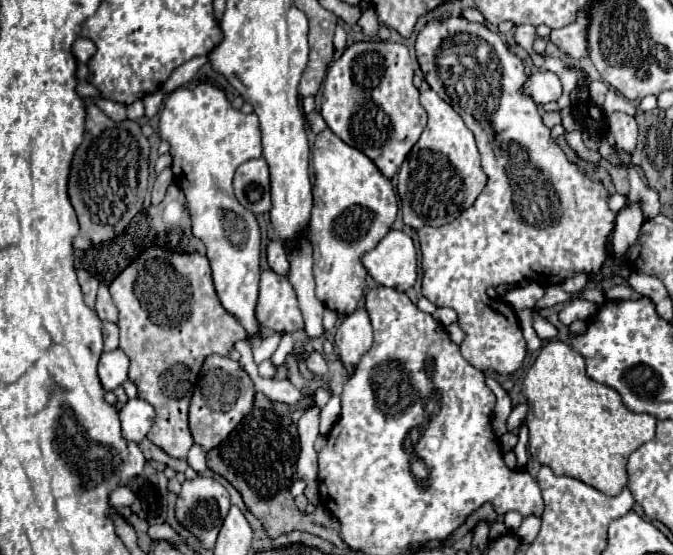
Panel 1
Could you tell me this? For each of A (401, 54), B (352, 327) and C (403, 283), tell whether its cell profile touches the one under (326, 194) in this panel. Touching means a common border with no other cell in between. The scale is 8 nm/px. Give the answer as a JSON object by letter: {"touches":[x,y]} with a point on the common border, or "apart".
{"A":{"touches":[360,152]},"B":{"touches":[353,310]},"C":{"touches":[369,250]}}

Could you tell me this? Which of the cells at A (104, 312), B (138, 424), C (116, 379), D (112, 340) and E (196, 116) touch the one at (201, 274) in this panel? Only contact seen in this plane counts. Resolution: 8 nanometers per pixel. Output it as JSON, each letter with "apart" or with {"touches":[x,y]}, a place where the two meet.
{"A":{"touches":[113,303]},"B":{"touches":[154,412]},"C":{"touches":[128,361]},"D":{"touches":[118,335]},"E":{"touches":[220,301]}}

